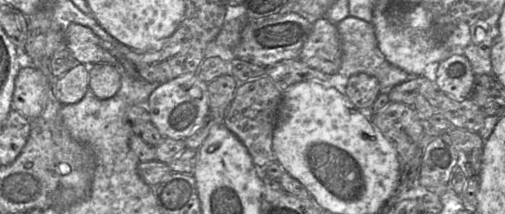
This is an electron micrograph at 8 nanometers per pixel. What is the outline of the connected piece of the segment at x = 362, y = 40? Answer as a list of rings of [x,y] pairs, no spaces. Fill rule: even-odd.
[[[348,16],[337,25],[342,46],[342,62],[339,71],[328,77],[327,81],[314,81],[326,87],[333,87],[342,94],[346,94],[346,86],[349,78],[357,73],[366,73],[375,77],[381,87],[381,91],[387,91],[394,86],[410,81],[416,76],[390,64],[379,49],[375,29],[372,23],[362,19]]]

